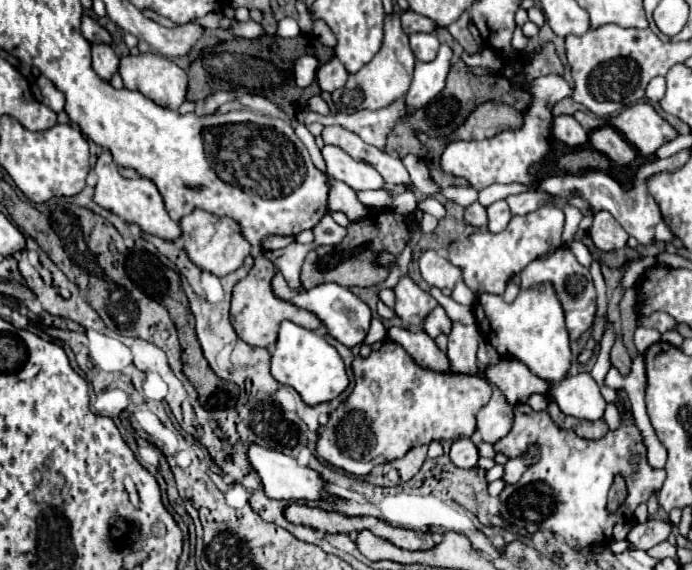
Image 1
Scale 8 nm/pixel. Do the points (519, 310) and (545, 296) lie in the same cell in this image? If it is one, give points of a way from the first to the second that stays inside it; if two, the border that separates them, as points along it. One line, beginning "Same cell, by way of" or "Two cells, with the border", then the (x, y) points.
Same cell, by way of (527, 315)

